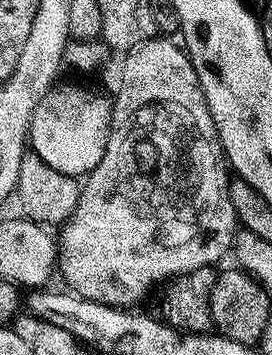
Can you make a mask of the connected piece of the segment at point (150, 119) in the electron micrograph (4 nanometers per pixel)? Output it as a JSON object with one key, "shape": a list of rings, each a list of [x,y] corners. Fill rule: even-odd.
{"shape":[[[153,38],[147,40],[145,44],[139,44],[136,48],[133,48],[131,52],[127,53],[123,57],[124,65],[120,68],[120,89],[116,92],[116,100],[111,101],[110,104],[110,127],[108,130],[108,141],[106,142],[106,154],[102,154],[102,162],[98,162],[98,166],[94,171],[89,172],[87,176],[83,177],[80,184],[80,197],[78,198],[76,205],[74,206],[72,213],[69,214],[67,220],[64,221],[62,227],[59,229],[60,240],[58,236],[58,276],[61,276],[65,280],[67,287],[71,289],[75,295],[86,298],[87,300],[93,300],[94,302],[102,302],[103,304],[109,304],[115,308],[127,309],[129,306],[136,306],[136,303],[151,290],[155,284],[160,284],[163,280],[165,282],[171,281],[173,278],[184,276],[187,272],[198,270],[199,267],[206,267],[208,265],[215,265],[215,260],[220,260],[224,256],[224,251],[231,249],[234,244],[234,233],[231,232],[230,226],[238,226],[237,224],[230,224],[230,198],[228,197],[228,181],[230,179],[229,169],[226,167],[226,162],[216,162],[212,164],[212,156],[206,156],[206,162],[202,160],[202,164],[206,164],[206,170],[204,166],[194,166],[196,172],[192,174],[192,196],[194,196],[194,202],[196,202],[196,208],[200,210],[200,214],[182,214],[180,216],[180,206],[182,206],[182,196],[186,198],[188,194],[188,172],[184,166],[180,166],[180,174],[174,174],[174,178],[168,178],[168,100],[170,102],[178,102],[180,106],[186,106],[190,112],[194,112],[194,120],[200,124],[204,124],[204,134],[208,138],[216,138],[216,127],[214,122],[210,118],[210,110],[206,106],[206,98],[202,94],[200,89],[200,83],[198,83],[198,74],[194,70],[194,66],[188,60],[187,52],[183,51],[179,43],[171,44],[171,39],[168,38]]]}

